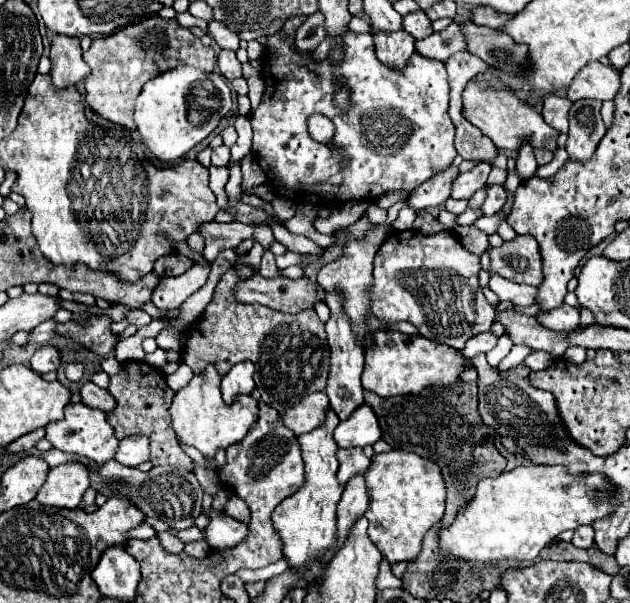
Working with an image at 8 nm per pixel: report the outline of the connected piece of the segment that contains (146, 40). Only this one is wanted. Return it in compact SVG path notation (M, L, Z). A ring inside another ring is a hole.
M151 16L143 22L121 28L113 36L93 40L91 48L83 52L83 60L91 68L91 74L85 78L87 104L95 114L127 130L135 130L133 106L145 82L181 64L201 68L203 72L213 72L215 68L215 52L211 46L203 46L201 40L187 28L179 26L175 18L167 20L161 16Z

